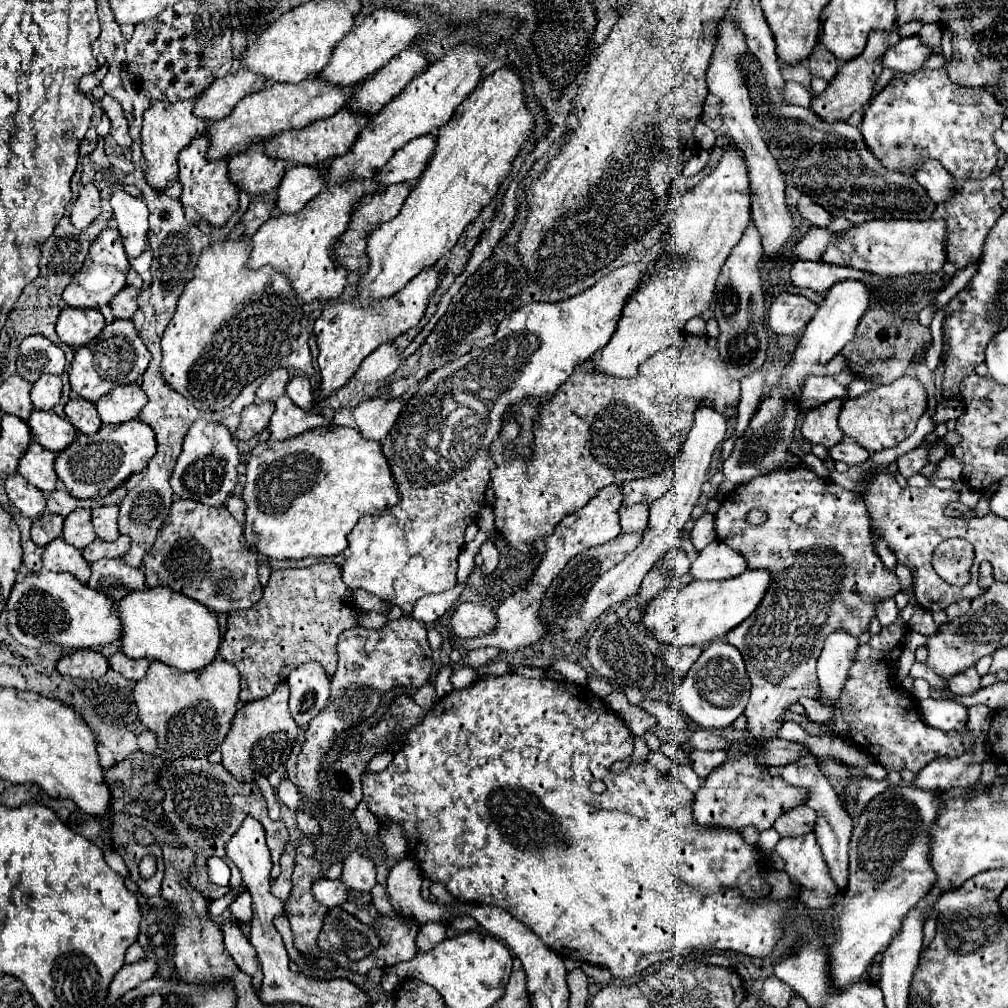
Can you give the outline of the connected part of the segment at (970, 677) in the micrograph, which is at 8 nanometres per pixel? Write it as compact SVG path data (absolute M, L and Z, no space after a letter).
M971 666L965 672L959 672L959 676L951 676L951 680L947 680L947 686L951 692L955 692L959 696L969 696L981 688L979 680L981 678L977 676L975 666Z

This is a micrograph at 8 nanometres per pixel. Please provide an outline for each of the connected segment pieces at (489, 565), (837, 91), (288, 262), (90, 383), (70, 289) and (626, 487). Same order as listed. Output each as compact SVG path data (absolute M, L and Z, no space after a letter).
M489 540L481 546L481 556L483 556L481 570L483 570L483 576L487 578L493 574L493 570L497 568L497 562L499 562L499 552L495 548L495 540Z
M893 28L889 32L871 32L869 40L867 40L867 46L865 46L865 52L861 56L857 56L855 60L849 60L849 62L841 64L839 72L829 82L827 90L823 94L819 94L819 96L813 98L811 110L817 116L823 116L823 120L831 120L831 122L835 122L835 120L847 120L853 112L861 110L871 100L873 86L875 86L877 78L883 72L883 52L887 52L887 48L891 48L897 40L899 40L897 28Z
M373 178L351 180L347 184L339 184L339 188L331 186L319 192L297 214L269 218L251 238L251 254L247 260L247 268L255 270L261 266L271 266L275 272L287 276L301 302L337 300L345 288L347 270L343 270L339 262L335 262L333 244L345 232L351 220L351 212L355 210L355 204L359 204L363 196L375 192L377 182Z
M113 320L85 346L75 348L73 362L69 366L69 382L77 396L97 402L109 390L137 382L151 362L151 352L145 348L131 320Z
M105 228L97 236L97 240L93 242L81 272L75 274L71 284L63 290L65 306L99 310L103 304L107 304L125 286L127 270L129 270L129 260L127 260L127 254L125 254L125 248L123 248L123 240L119 236L119 230L117 228Z
M665 470L663 474L657 474L653 478L633 480L621 486L623 492L623 504L651 504L667 494L667 490L673 484L673 470Z

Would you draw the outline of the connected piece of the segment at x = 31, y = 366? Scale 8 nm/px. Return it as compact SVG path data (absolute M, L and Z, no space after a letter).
M35 334L19 344L17 374L35 382L41 374L61 374L65 368L65 354L51 340Z

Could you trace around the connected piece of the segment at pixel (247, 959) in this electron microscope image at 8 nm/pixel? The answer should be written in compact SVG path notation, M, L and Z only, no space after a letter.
M227 922L223 926L223 934L225 934L225 950L229 952L233 962L239 966L239 970L243 970L245 974L249 974L253 978L255 988L261 988L263 972L259 968L257 952L245 938L243 930L239 926L235 926L235 922Z

